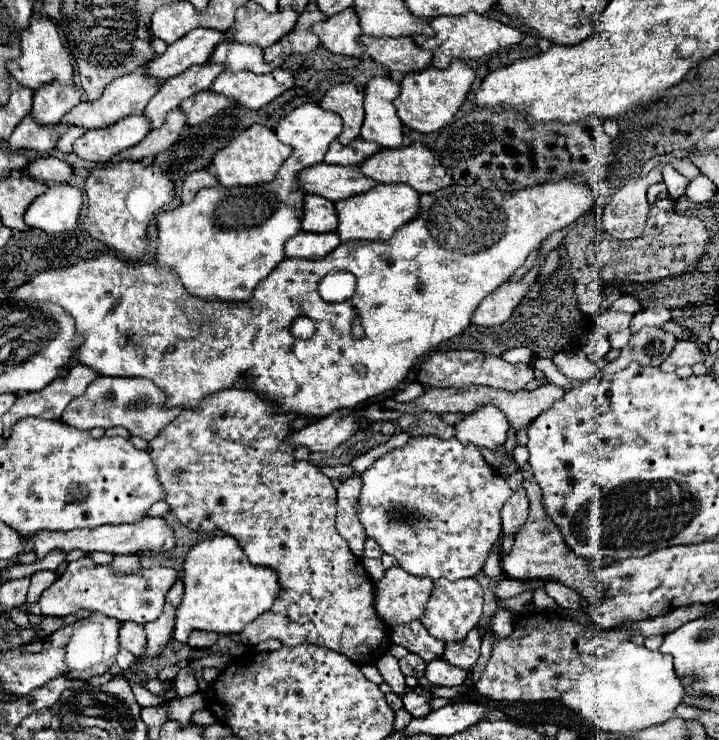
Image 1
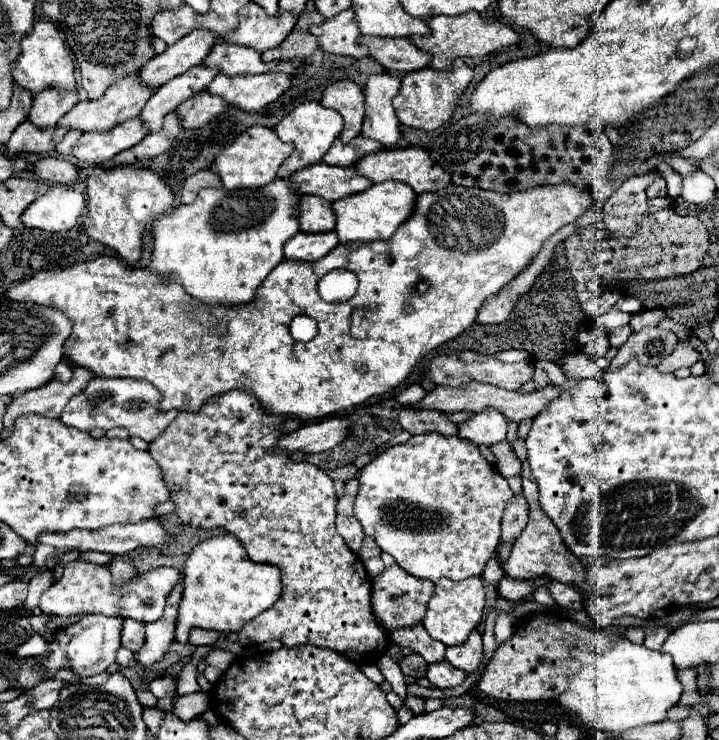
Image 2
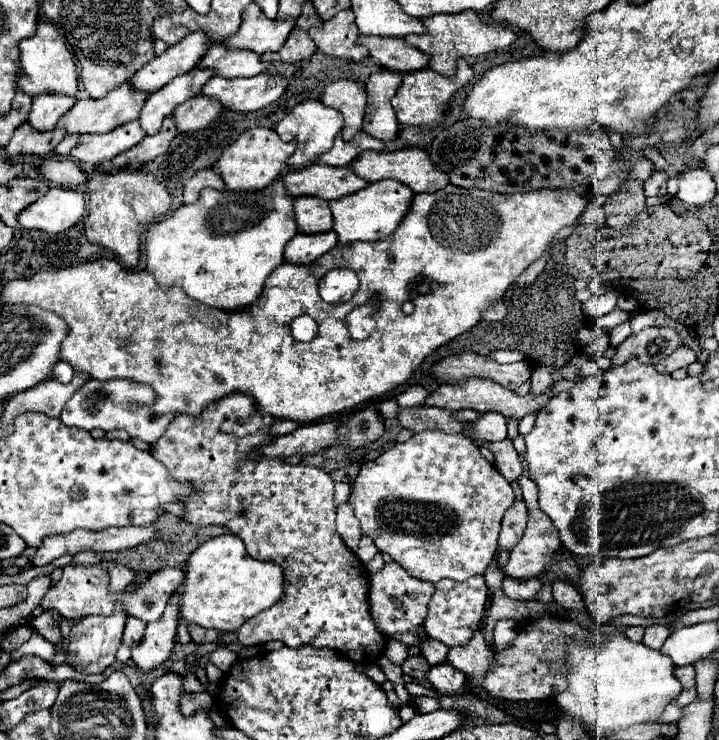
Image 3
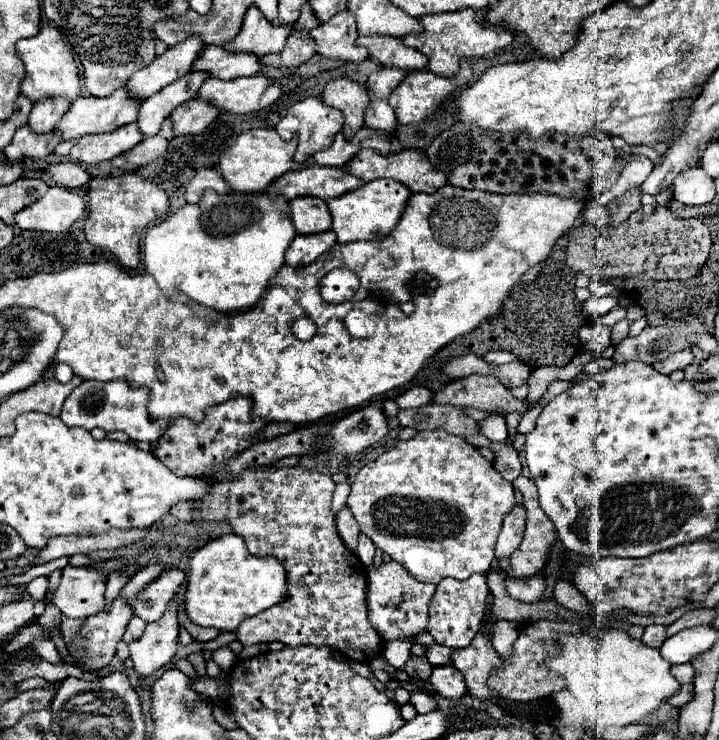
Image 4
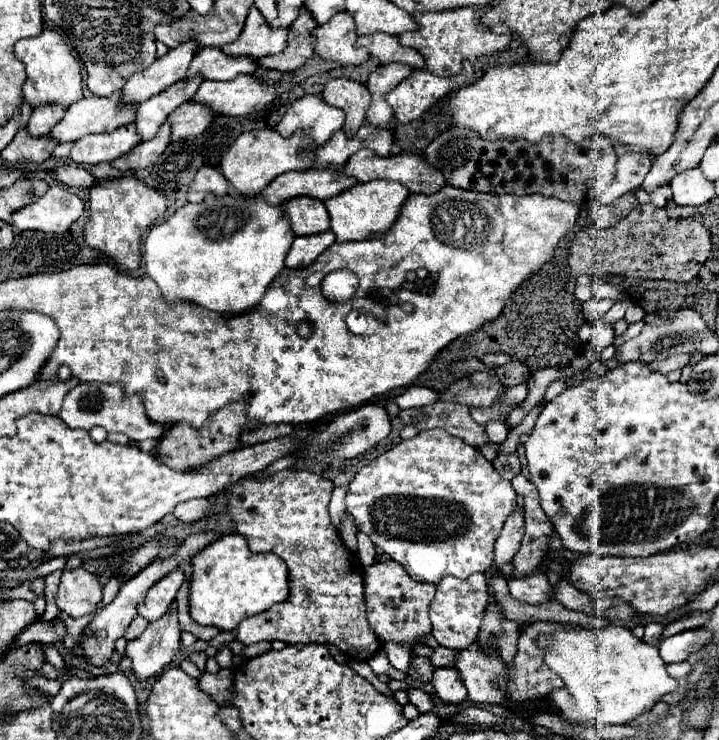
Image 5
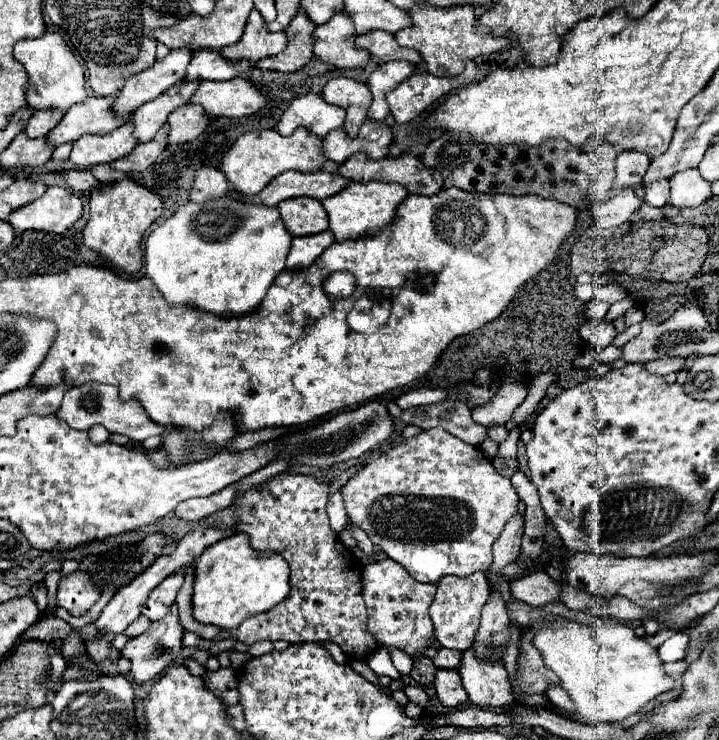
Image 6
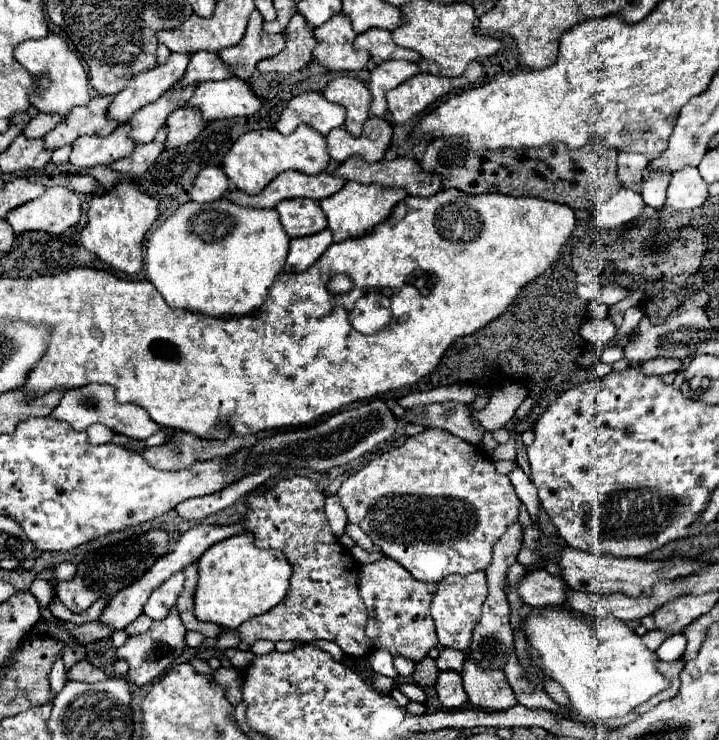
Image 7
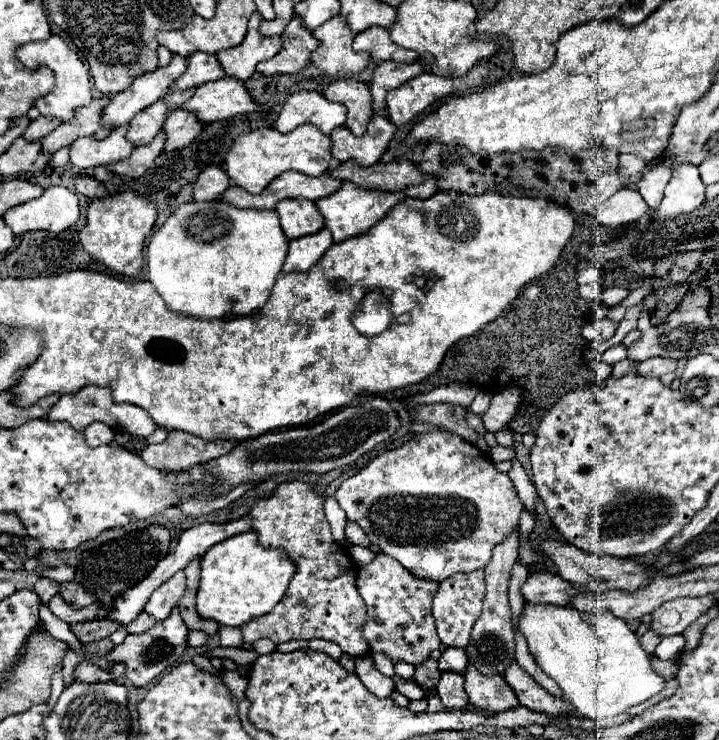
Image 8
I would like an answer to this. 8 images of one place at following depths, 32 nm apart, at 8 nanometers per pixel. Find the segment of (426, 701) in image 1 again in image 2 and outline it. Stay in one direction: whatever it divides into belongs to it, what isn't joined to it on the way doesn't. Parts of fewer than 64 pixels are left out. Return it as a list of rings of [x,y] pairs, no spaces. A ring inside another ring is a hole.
[[[408,694],[406,700],[404,700],[404,706],[410,708],[416,716],[418,716],[418,714],[426,714],[426,710],[424,710],[424,698],[422,698],[422,696],[412,696],[412,694]]]

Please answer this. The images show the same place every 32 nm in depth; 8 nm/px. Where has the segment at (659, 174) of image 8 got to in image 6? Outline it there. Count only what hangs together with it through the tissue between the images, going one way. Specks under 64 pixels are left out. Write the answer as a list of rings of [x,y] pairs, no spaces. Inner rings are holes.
[[[662,180],[662,182],[656,182],[656,184],[646,186],[646,202],[650,202],[652,206],[664,208],[668,204],[668,198],[670,198],[668,180]]]

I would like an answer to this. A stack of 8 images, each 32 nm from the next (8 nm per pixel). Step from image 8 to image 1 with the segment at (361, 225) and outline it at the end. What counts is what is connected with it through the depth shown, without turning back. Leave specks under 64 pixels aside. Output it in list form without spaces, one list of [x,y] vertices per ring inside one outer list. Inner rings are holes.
[[[378,184],[366,194],[358,194],[336,202],[336,212],[340,218],[336,232],[342,242],[350,242],[350,240],[386,242],[400,226],[412,222],[420,214],[420,194],[412,186]]]

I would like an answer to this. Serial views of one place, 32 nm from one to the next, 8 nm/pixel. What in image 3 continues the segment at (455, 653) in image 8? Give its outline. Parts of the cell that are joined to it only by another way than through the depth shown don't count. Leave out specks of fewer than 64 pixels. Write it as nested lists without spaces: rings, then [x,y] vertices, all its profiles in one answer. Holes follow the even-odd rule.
[[[420,628],[418,632],[412,632],[412,636],[408,636],[408,632],[404,634],[394,634],[394,638],[406,646],[418,646],[420,654],[428,660],[428,664],[442,664],[446,662],[446,654],[448,648],[442,642],[436,642],[432,638],[426,636],[426,632]]]

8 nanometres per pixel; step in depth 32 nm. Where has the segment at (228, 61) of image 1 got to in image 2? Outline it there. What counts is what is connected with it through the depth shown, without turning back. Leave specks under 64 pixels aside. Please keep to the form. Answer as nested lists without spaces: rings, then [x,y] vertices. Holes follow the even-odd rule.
[[[220,42],[212,48],[208,54],[206,66],[218,66],[222,74],[264,74],[272,72],[278,62],[264,62],[262,54],[254,48],[248,46],[236,46],[236,44],[226,44]]]

